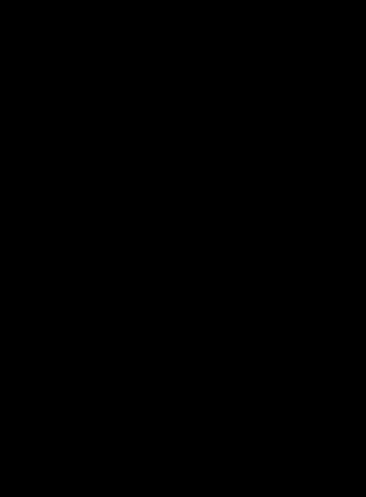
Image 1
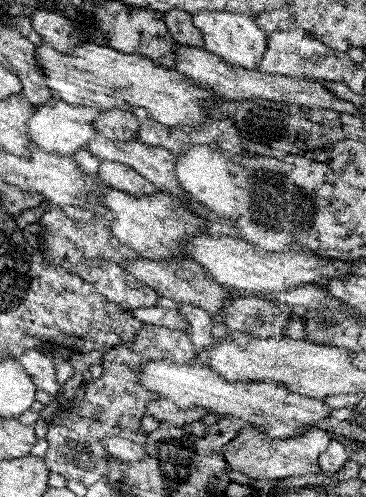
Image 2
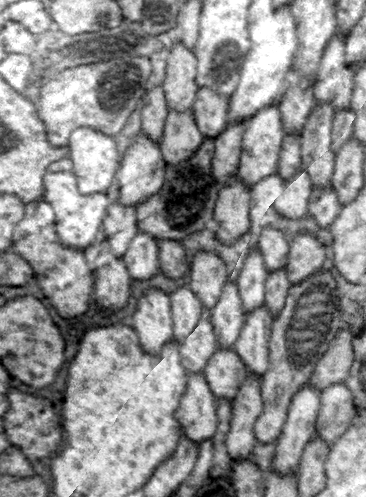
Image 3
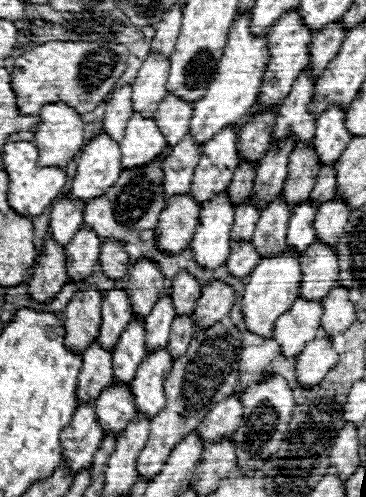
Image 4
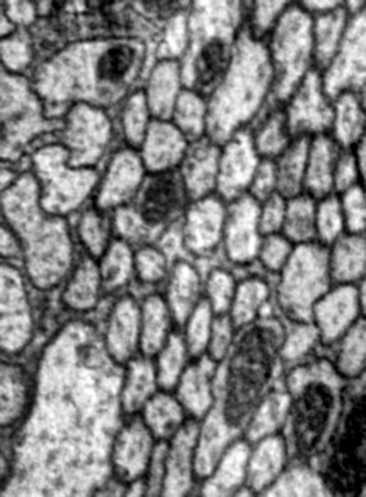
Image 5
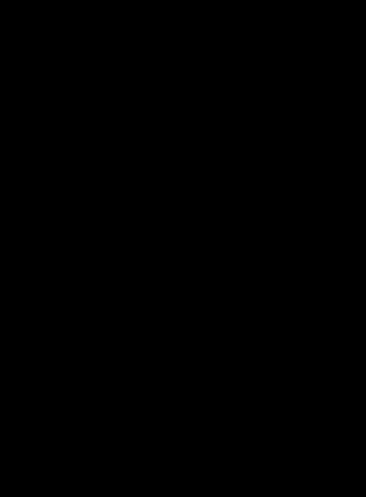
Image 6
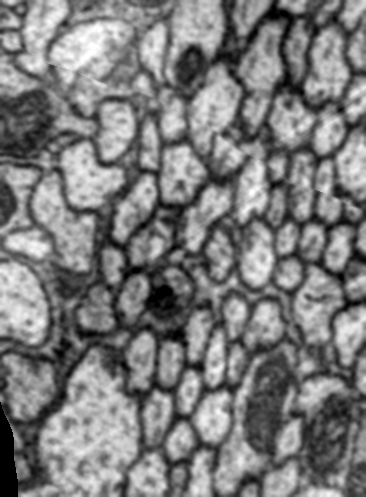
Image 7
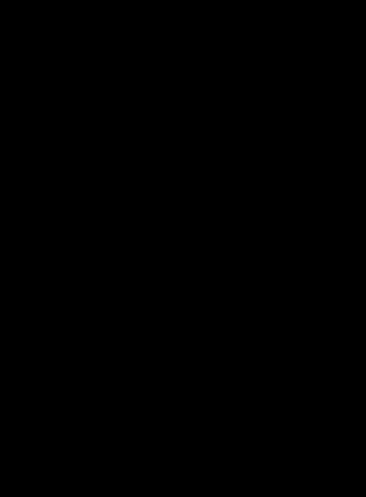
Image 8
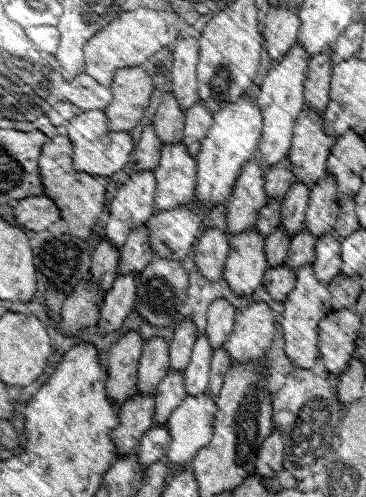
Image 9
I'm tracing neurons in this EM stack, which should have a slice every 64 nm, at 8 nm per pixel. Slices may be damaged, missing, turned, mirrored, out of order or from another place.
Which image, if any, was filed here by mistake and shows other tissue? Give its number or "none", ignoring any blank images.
2

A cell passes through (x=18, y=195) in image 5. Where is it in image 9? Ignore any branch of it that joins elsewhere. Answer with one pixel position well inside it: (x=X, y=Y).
(x=80, y=197)

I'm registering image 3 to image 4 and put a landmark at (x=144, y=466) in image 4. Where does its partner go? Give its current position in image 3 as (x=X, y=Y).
(x=260, y=440)

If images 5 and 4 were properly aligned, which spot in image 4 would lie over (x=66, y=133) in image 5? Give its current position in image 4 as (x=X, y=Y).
(x=43, y=129)

